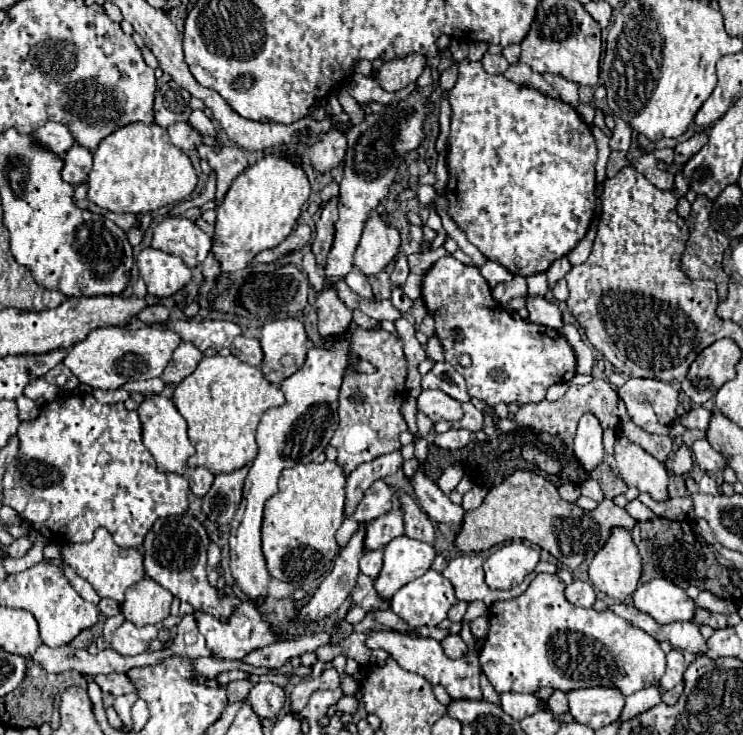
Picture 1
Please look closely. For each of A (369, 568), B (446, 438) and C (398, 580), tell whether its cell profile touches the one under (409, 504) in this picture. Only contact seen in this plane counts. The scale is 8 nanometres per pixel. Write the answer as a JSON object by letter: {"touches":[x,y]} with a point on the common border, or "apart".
{"A":"apart","B":"apart","C":{"touches":[418,540]}}

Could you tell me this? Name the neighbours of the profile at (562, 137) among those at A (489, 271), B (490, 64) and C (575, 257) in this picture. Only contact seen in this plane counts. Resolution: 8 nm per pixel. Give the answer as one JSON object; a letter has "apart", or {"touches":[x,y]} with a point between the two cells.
{"A":{"touches":[502,265]},"B":{"touches":[489,72]},"C":{"touches":[582,237]}}

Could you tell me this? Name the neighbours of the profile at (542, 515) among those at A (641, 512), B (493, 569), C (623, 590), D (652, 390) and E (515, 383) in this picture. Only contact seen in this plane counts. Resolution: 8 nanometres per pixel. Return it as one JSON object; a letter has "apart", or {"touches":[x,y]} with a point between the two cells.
{"A":{"touches":[630,515]},"B":{"touches":[520,539]},"C":{"touches":[610,533]},"D":"apart","E":"apart"}

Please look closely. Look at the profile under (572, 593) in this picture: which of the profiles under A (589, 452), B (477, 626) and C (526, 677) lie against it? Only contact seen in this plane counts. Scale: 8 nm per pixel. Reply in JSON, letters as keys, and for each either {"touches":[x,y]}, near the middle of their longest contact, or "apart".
{"A":"apart","B":"apart","C":{"touches":[571,602]}}

